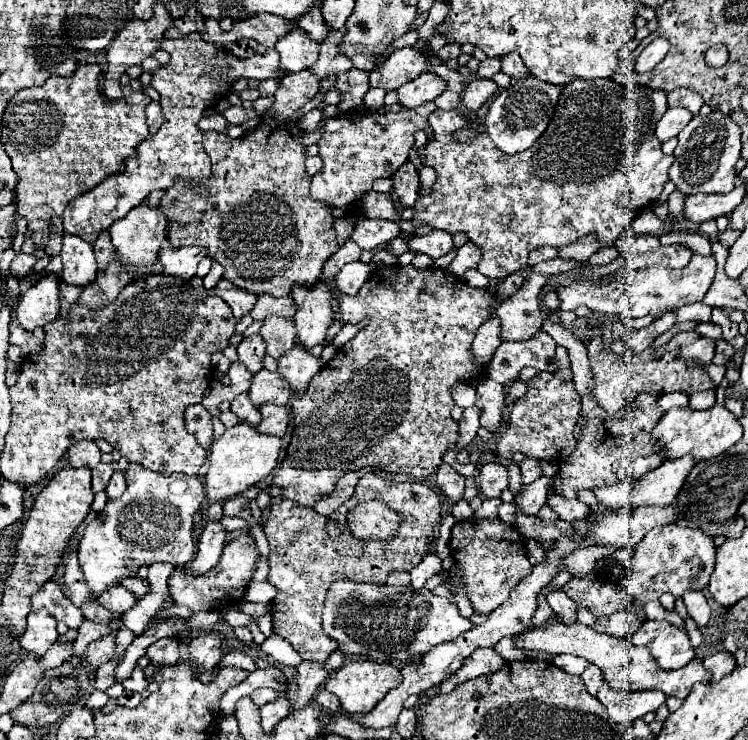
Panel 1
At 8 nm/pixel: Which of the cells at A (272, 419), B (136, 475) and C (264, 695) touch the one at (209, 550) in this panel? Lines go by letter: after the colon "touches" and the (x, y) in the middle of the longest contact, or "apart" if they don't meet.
A: apart
B: touches (194, 553)
C: apart

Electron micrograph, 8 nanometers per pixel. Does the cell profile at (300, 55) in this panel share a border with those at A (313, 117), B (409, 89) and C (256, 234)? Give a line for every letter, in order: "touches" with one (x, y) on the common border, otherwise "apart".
A: apart
B: apart
C: touches (296, 72)

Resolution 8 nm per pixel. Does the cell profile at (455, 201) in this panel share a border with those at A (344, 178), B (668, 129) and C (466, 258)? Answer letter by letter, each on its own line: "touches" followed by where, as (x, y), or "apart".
A: touches (429, 116)
B: touches (664, 113)
C: touches (480, 250)

